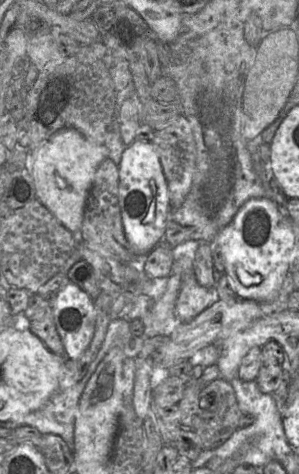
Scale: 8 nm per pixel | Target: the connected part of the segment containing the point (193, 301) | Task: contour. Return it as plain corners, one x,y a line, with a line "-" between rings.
194,273
182,274
175,315
180,322
191,321
218,300
215,289
200,286

